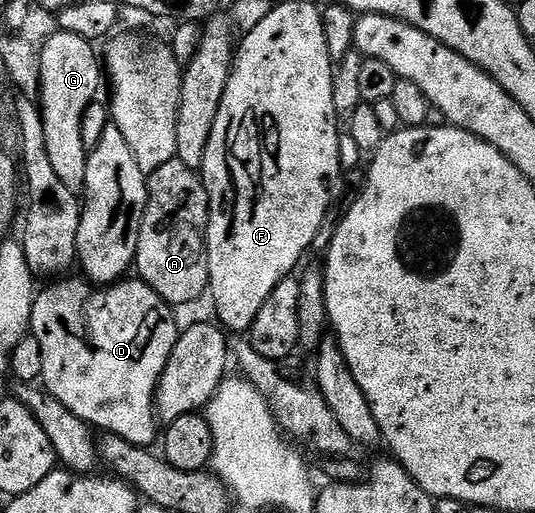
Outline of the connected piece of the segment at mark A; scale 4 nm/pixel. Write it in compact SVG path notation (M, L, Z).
M178 157L150 172L147 204L139 230L133 264L138 278L150 285L166 303L191 303L204 298L207 277L207 218L211 212L203 180Z

